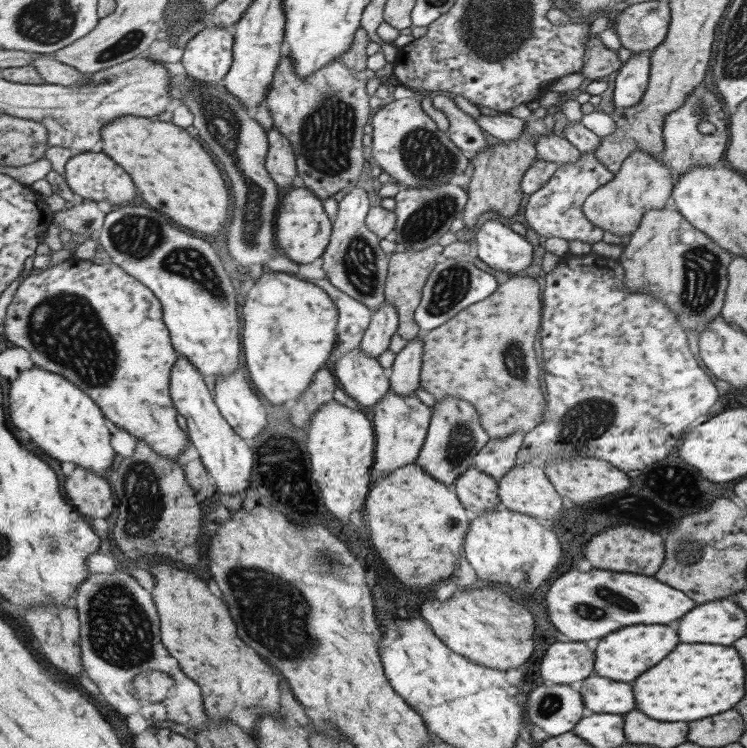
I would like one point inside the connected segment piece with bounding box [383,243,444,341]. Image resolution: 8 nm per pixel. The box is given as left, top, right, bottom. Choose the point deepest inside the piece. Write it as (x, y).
(407, 271)

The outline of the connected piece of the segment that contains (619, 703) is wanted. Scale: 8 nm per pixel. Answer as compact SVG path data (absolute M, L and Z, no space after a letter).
M587 676L575 686L583 700L585 711L597 714L625 714L631 710L631 686Z

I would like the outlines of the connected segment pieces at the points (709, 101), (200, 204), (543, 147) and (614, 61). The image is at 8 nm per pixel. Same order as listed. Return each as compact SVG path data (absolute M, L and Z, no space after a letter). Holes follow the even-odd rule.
M707 77L685 97L679 108L663 117L662 140L663 150L659 159L671 172L673 180L684 174L693 165L715 166L721 162L725 144L727 144L727 116L721 108L721 98L715 92ZM699 122L710 122L715 126L713 133L701 134L697 130Z
M119 116L105 124L101 130L101 152L105 153L113 162L117 163L131 178L139 190L139 196L151 209L163 212L179 226L185 226L195 232L203 232L207 236L215 236L227 226L231 195L227 189L226 180L220 167L214 162L211 154L196 137L191 137L185 129L175 126L171 121L151 121L141 116Z
M553 133L539 135L535 139L535 150L537 158L543 161L553 161L557 166L571 163L580 155L580 152L565 137L560 138Z
M588 34L584 41L583 65L579 69L579 74L584 79L590 79L591 81L604 80L608 74L621 66L617 51L606 48L599 40L599 36Z

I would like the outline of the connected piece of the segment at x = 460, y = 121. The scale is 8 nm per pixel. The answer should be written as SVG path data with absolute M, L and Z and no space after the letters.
M438 94L431 98L431 106L445 114L449 122L447 138L465 152L485 151L489 145L483 137L482 130L465 112L462 112L453 99Z

